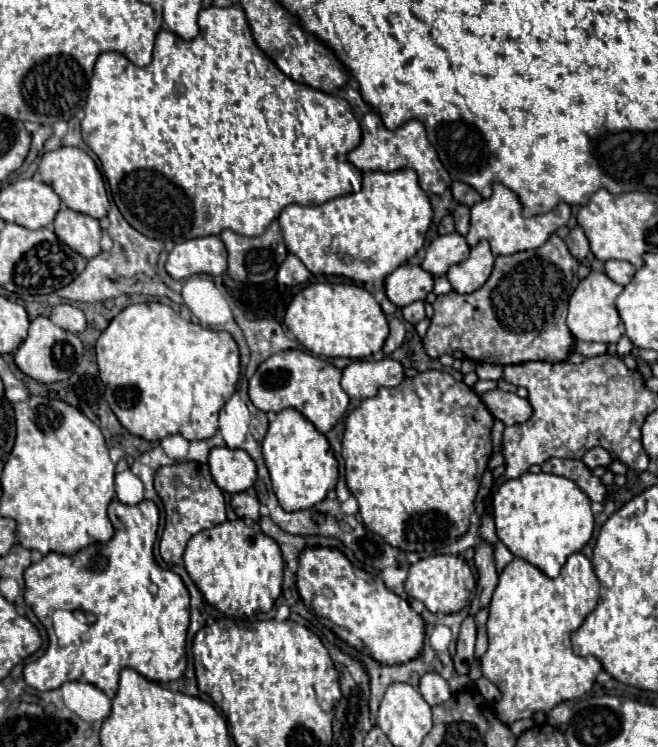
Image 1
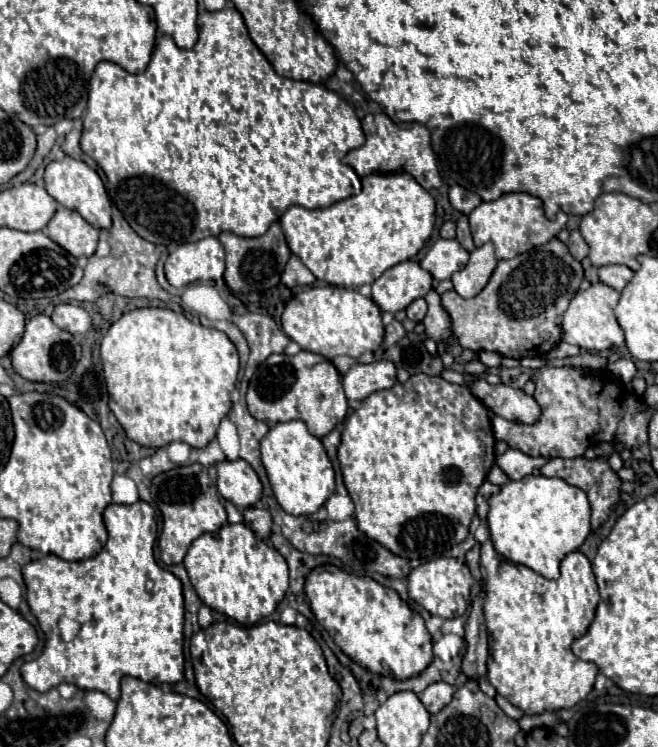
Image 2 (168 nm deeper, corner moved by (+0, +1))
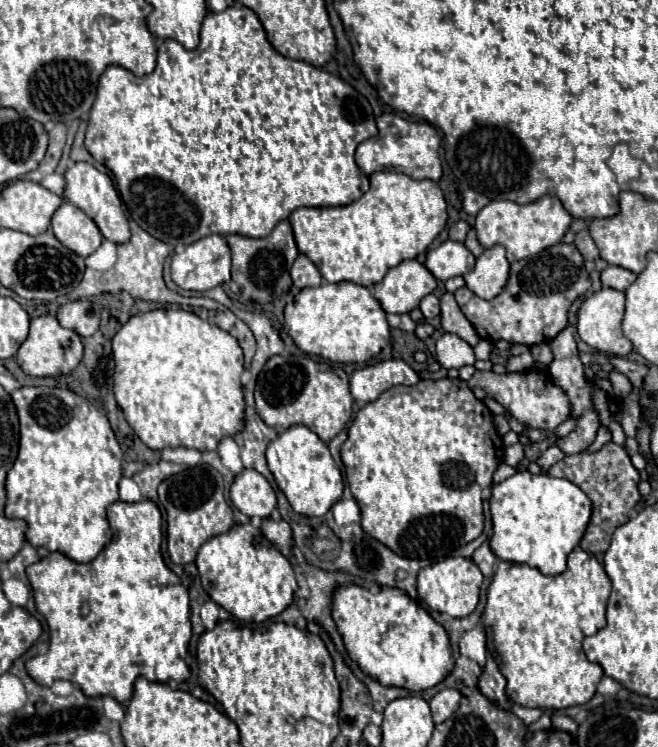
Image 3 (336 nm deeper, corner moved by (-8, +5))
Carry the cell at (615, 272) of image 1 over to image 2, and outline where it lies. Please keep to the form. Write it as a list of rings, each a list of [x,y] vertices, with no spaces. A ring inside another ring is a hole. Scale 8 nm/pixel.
[[[608,264],[608,266],[602,266],[598,270],[598,276],[604,284],[608,284],[616,290],[622,290],[630,282],[634,272],[628,266],[622,266],[622,264]]]

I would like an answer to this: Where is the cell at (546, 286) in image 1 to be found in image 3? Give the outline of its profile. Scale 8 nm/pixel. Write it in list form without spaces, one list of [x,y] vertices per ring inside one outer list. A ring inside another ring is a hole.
[[[556,244],[532,258],[514,262],[508,286],[494,300],[482,300],[466,286],[456,290],[456,302],[478,336],[484,340],[508,340],[510,344],[544,344],[556,338],[568,326],[572,302],[590,290],[590,278],[584,260],[574,244]]]

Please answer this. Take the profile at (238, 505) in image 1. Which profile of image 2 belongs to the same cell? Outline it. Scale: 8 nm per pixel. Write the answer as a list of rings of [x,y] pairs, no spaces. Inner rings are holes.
[[[248,506],[242,510],[244,514],[244,524],[250,526],[258,538],[266,540],[272,532],[272,516],[268,514],[268,510],[260,508],[260,506]]]

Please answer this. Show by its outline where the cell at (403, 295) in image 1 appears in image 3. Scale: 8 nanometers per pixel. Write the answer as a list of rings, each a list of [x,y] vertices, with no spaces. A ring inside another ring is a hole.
[[[404,260],[390,268],[382,282],[374,286],[374,298],[386,312],[406,314],[418,308],[420,300],[432,294],[436,278],[418,260]]]

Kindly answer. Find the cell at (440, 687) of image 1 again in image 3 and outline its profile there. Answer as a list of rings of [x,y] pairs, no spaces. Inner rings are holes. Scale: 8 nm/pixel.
[[[442,690],[438,692],[432,700],[430,700],[430,710],[432,710],[432,720],[434,724],[440,724],[444,720],[448,720],[456,710],[458,710],[458,704],[460,704],[460,692],[458,690]]]

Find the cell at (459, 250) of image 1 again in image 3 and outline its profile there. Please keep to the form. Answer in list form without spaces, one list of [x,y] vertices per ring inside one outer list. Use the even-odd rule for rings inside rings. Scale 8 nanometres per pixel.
[[[446,240],[438,248],[430,250],[426,256],[426,268],[436,280],[448,280],[454,276],[464,276],[474,266],[472,252],[462,242]]]

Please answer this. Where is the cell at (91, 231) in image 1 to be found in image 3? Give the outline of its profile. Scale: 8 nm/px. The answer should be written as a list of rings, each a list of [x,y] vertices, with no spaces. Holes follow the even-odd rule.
[[[64,202],[52,216],[52,230],[56,238],[68,246],[68,250],[80,254],[82,258],[90,256],[100,244],[102,234],[98,226],[70,202]]]

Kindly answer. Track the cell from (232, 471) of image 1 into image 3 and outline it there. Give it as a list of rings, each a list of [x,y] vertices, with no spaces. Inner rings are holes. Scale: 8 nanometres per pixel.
[[[244,470],[234,478],[230,488],[232,504],[248,518],[270,518],[276,510],[276,494],[268,480],[256,470]]]

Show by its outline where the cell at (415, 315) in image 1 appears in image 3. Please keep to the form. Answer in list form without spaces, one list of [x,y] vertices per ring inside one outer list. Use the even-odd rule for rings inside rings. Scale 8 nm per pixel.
[[[434,294],[426,296],[426,298],[422,298],[422,302],[420,302],[420,310],[422,310],[422,314],[424,314],[426,320],[436,318],[436,316],[440,316],[440,300],[438,300]]]

